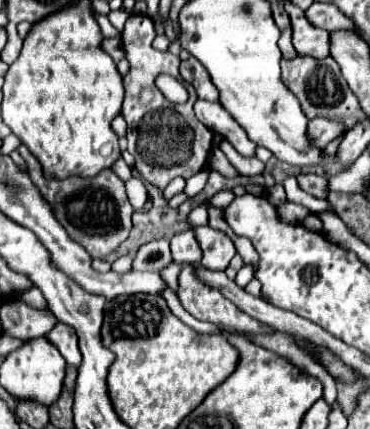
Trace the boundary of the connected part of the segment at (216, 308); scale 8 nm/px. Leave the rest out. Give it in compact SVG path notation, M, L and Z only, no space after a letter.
M183 264L177 288L179 302L191 316L213 324L225 324L243 332L271 334L271 326L257 322L255 318L241 312L233 302L223 298L223 294L217 288L205 286L205 282L201 282L195 272L195 264Z

